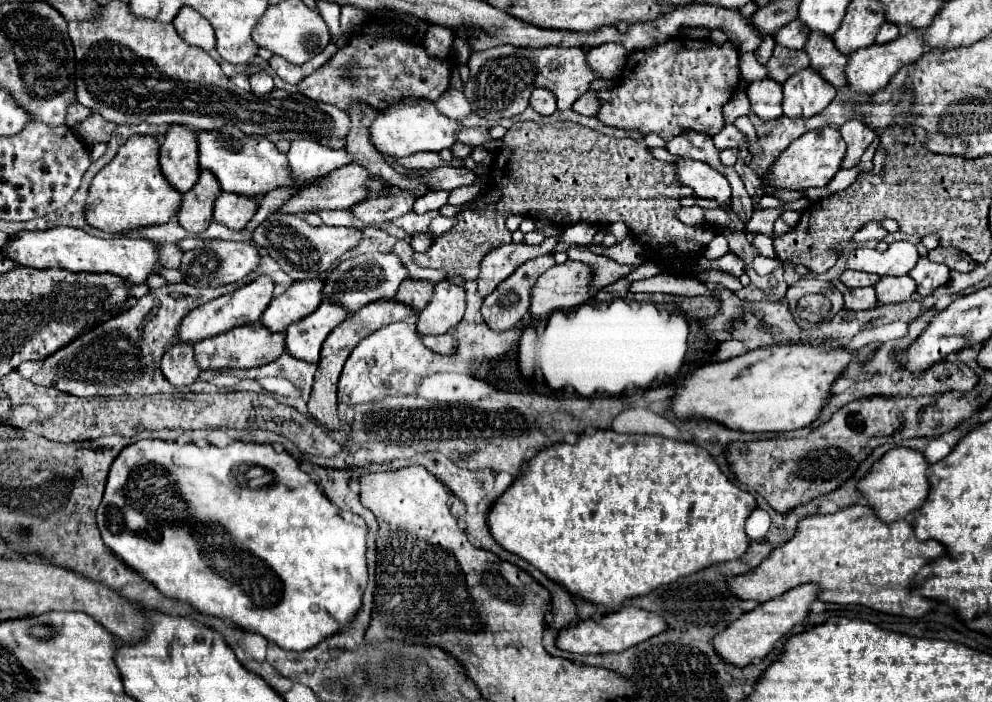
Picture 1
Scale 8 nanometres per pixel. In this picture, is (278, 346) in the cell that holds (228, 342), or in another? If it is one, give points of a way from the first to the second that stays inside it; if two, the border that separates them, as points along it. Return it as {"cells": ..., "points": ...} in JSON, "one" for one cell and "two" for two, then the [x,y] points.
{"cells":"one","points":[[253,351]]}

